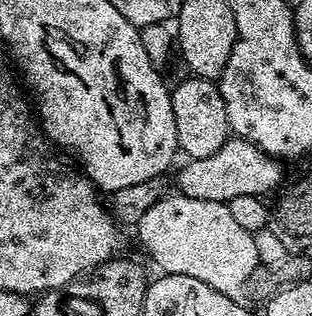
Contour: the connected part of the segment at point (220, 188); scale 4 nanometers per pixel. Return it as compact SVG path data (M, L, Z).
M231 137L212 157L191 159L178 171L177 190L188 198L202 198L229 204L232 197L256 195L269 196L269 191L282 179L283 164L277 158L263 153L259 147L246 139Z

